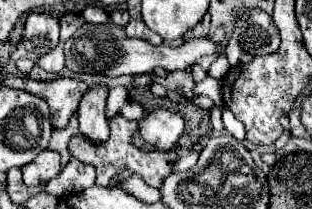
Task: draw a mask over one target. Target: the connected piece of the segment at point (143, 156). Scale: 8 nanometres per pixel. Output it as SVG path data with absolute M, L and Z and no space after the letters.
M117 113L115 117L109 119L111 125L111 135L107 141L103 141L103 145L91 145L91 141L87 141L87 137L79 137L79 133L75 137L71 137L69 141L69 153L71 157L89 163L95 167L97 171L97 183L99 185L109 185L109 179L123 167L131 169L133 173L141 175L145 179L145 183L149 183L151 187L159 187L161 181L172 173L172 165L178 156L175 151L171 153L163 153L160 151L141 151L133 144L133 135L139 131L139 123L137 121L129 121L125 117L121 117L121 113Z

